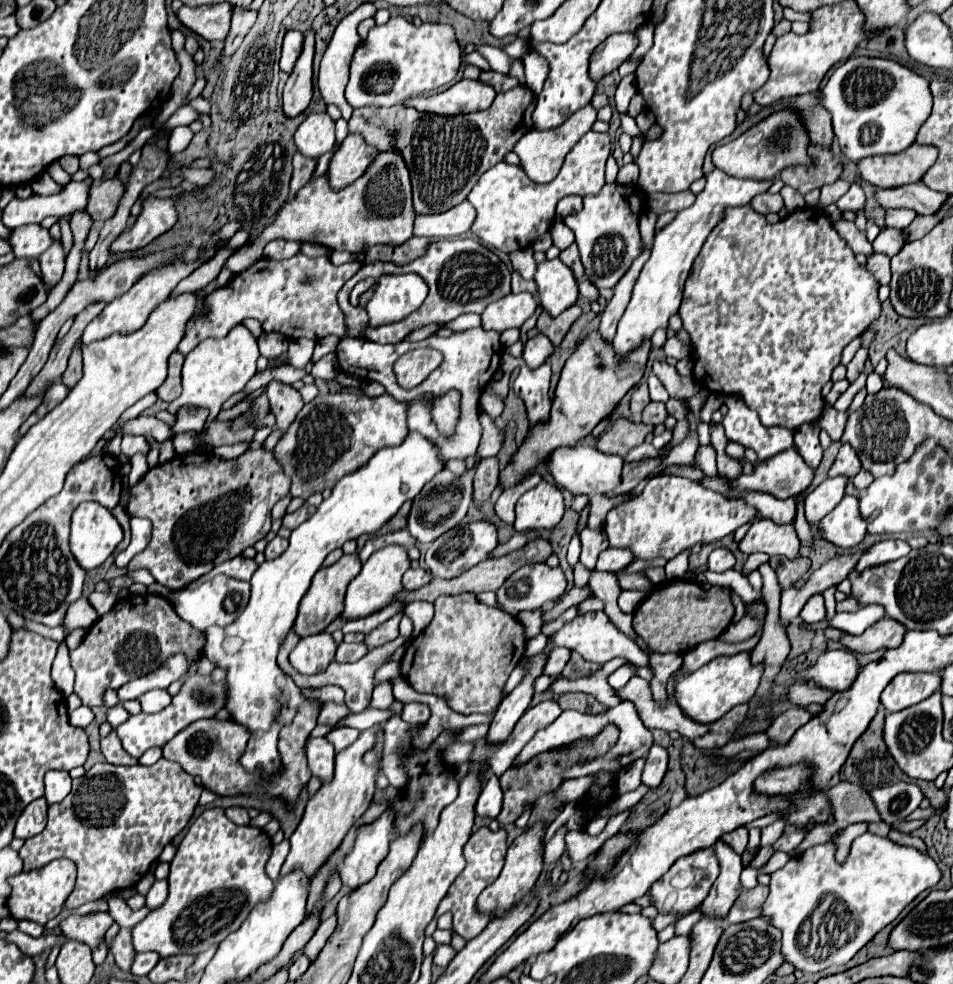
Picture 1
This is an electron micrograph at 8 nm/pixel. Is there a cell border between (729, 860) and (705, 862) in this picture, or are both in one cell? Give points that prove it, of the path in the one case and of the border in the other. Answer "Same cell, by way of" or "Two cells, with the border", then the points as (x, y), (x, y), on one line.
Two cells, with the border (699, 909), (702, 902), (708, 897), (714, 882), (718, 879), (721, 872), (713, 847)

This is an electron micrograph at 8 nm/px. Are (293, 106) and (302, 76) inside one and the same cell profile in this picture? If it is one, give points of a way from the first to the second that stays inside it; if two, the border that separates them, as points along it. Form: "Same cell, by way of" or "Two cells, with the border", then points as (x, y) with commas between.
Same cell, by way of (297, 92)

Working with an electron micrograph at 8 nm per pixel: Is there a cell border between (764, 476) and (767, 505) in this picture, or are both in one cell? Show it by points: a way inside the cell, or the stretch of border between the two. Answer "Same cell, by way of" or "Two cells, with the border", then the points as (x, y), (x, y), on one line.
Two cells, with the border (740, 497), (744, 492), (763, 492), (771, 494), (774, 498), (778, 498), (778, 500), (795, 499)

